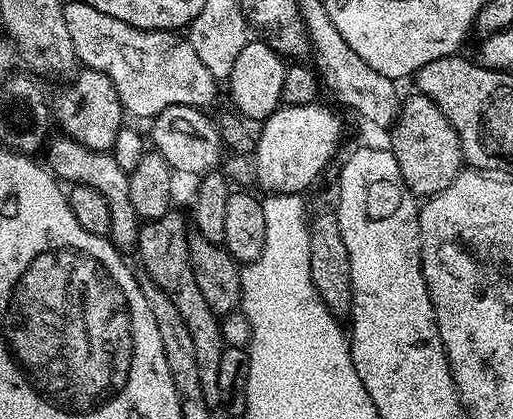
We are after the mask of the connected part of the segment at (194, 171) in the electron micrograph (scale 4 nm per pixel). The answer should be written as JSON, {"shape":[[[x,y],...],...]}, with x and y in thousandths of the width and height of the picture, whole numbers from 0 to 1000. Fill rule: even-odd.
{"shape":[[[335,251],[327,260],[320,260],[310,274],[302,274],[290,296],[290,303],[294,301],[292,322],[288,313],[290,339],[296,344],[298,358],[310,360],[320,375],[320,384],[331,399],[333,411],[347,413],[347,408],[357,408],[363,418],[392,422],[415,411],[431,391],[437,363],[433,358],[433,339],[425,325],[425,301],[419,286],[415,282],[407,284],[402,272],[400,263],[382,255]]]}

